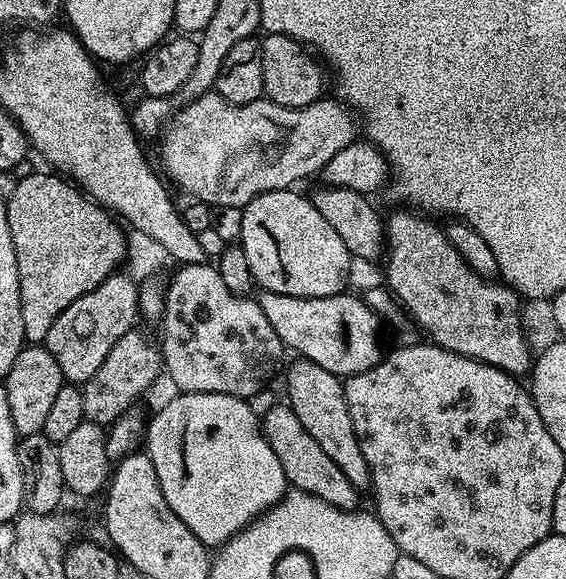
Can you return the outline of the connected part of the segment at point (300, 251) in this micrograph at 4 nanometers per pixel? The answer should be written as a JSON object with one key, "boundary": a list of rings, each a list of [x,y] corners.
{"boundary":[[[294,188],[278,189],[257,195],[250,203],[243,206],[241,233],[238,240],[249,261],[254,280],[269,293],[293,295],[294,297],[328,297],[344,292],[348,288],[347,272],[351,269],[351,252],[341,243],[341,235],[325,223],[321,211],[313,207],[310,196],[295,193]]]}

